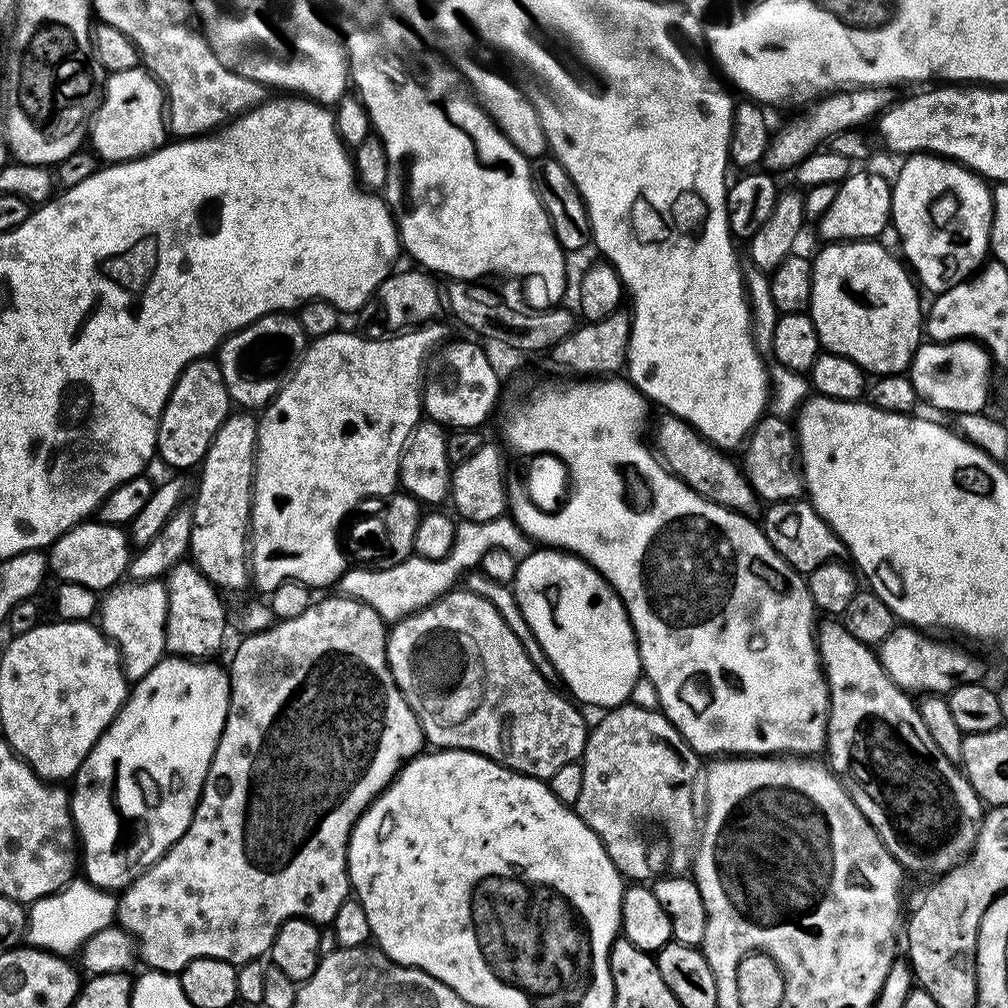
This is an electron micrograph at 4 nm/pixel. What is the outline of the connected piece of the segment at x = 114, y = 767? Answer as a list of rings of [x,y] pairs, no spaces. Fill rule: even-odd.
[[[165,655],[158,661],[152,670],[147,672],[142,679],[131,685],[128,698],[120,707],[120,713],[113,718],[112,725],[98,738],[98,742],[90,750],[90,754],[82,762],[82,766],[76,771],[70,784],[70,807],[72,809],[72,822],[76,829],[79,847],[82,849],[82,872],[87,881],[105,890],[123,890],[132,884],[143,872],[145,872],[158,858],[162,858],[186,834],[186,830],[192,821],[192,815],[196,809],[196,803],[200,800],[200,791],[204,788],[204,779],[210,770],[210,762],[214,758],[214,750],[218,746],[218,738],[224,729],[224,723],[228,717],[228,699],[232,693],[232,681],[229,673],[224,672],[216,662],[204,660],[190,660],[182,656]]]

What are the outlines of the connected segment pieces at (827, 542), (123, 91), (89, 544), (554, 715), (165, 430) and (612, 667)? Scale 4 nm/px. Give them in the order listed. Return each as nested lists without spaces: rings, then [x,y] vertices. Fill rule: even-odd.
[[[807,499],[783,500],[777,504],[768,504],[763,509],[763,516],[764,537],[794,571],[807,574],[818,570],[818,566],[823,564],[840,562],[845,559],[844,543],[838,538],[836,531],[819,516],[816,507]]]
[[[135,66],[121,72],[111,73],[103,81],[102,99],[90,125],[91,151],[101,161],[108,164],[124,164],[128,160],[137,160],[140,156],[149,156],[157,148],[163,148],[166,143],[166,106],[165,94],[162,88],[153,80],[143,67]]]
[[[75,524],[47,549],[51,575],[56,575],[55,579],[65,584],[81,584],[98,594],[107,593],[121,583],[122,577],[128,571],[130,551],[128,552],[127,535],[129,533],[123,527],[115,524]]]
[[[467,590],[458,591],[448,592],[447,595],[440,597],[428,607],[408,614],[391,625],[388,634],[388,665],[394,674],[394,682],[398,686],[398,690],[402,690],[410,710],[414,710],[424,731],[424,739],[433,749],[476,752],[479,756],[485,756],[486,759],[492,760],[512,772],[520,772],[523,776],[532,776],[535,780],[547,782],[560,767],[577,763],[583,757],[590,724],[584,721],[583,714],[579,712],[581,709],[563,691],[555,692],[557,689],[548,684],[546,678],[542,678],[542,674],[538,674],[538,670],[534,670],[534,662],[530,662],[526,650],[522,650],[522,642],[518,642],[514,630],[510,630],[510,626],[506,626],[502,614],[498,614],[496,607],[478,594]]]
[[[201,358],[187,364],[176,379],[160,415],[156,435],[156,456],[172,468],[192,468],[203,461],[206,450],[224,419],[230,415],[230,401],[226,382],[219,363],[212,358]]]
[[[534,550],[516,565],[514,591],[534,638],[548,655],[548,661],[556,667],[556,675],[562,684],[564,680],[563,687],[581,705],[593,704],[599,710],[611,710],[633,699],[632,691],[635,690],[636,683],[642,680],[636,635],[632,623],[628,621],[628,612],[620,601],[620,595],[595,568],[591,568],[579,556],[563,550]]]

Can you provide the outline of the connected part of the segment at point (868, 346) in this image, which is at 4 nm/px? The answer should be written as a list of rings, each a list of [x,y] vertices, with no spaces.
[[[876,240],[828,242],[823,247],[812,260],[810,305],[821,349],[850,358],[868,374],[903,373],[922,343],[921,293],[909,269]]]

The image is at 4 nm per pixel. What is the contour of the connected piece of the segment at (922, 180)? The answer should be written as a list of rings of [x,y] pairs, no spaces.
[[[913,152],[900,168],[892,185],[891,227],[900,235],[903,259],[914,273],[919,287],[925,293],[939,294],[967,280],[985,263],[988,251],[988,235],[992,225],[992,188],[984,177],[976,175],[954,160],[934,156],[931,152]]]

